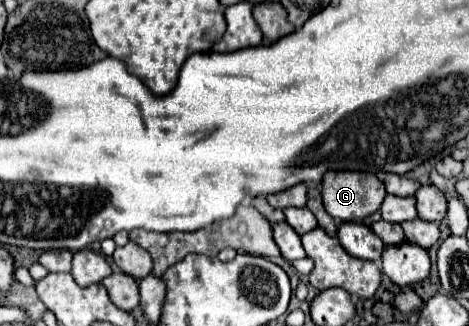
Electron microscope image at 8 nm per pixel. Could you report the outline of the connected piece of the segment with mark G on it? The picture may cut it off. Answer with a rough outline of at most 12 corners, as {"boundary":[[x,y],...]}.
{"boundary":[[328,170],[326,212],[358,222],[380,210],[386,196],[370,172]]}

